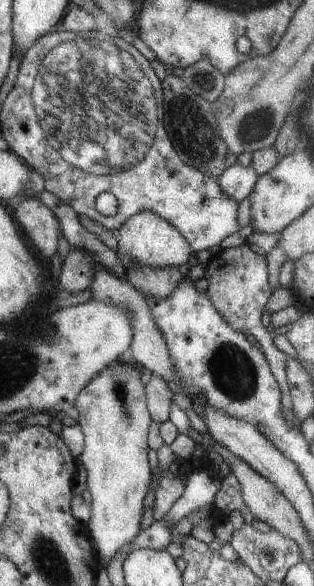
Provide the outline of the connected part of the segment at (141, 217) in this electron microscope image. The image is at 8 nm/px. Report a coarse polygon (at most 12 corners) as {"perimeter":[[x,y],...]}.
{"perimeter":[[147,210],[116,232],[130,264],[185,265],[191,245],[173,224]]}

